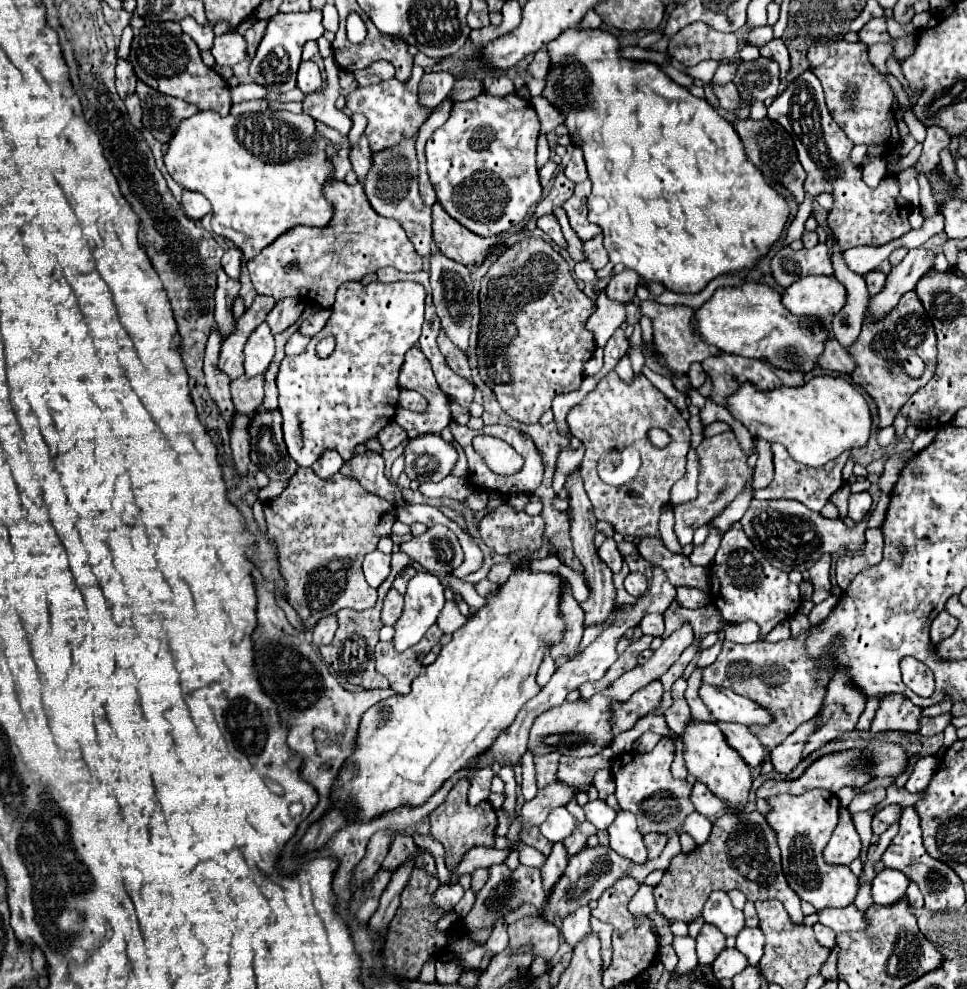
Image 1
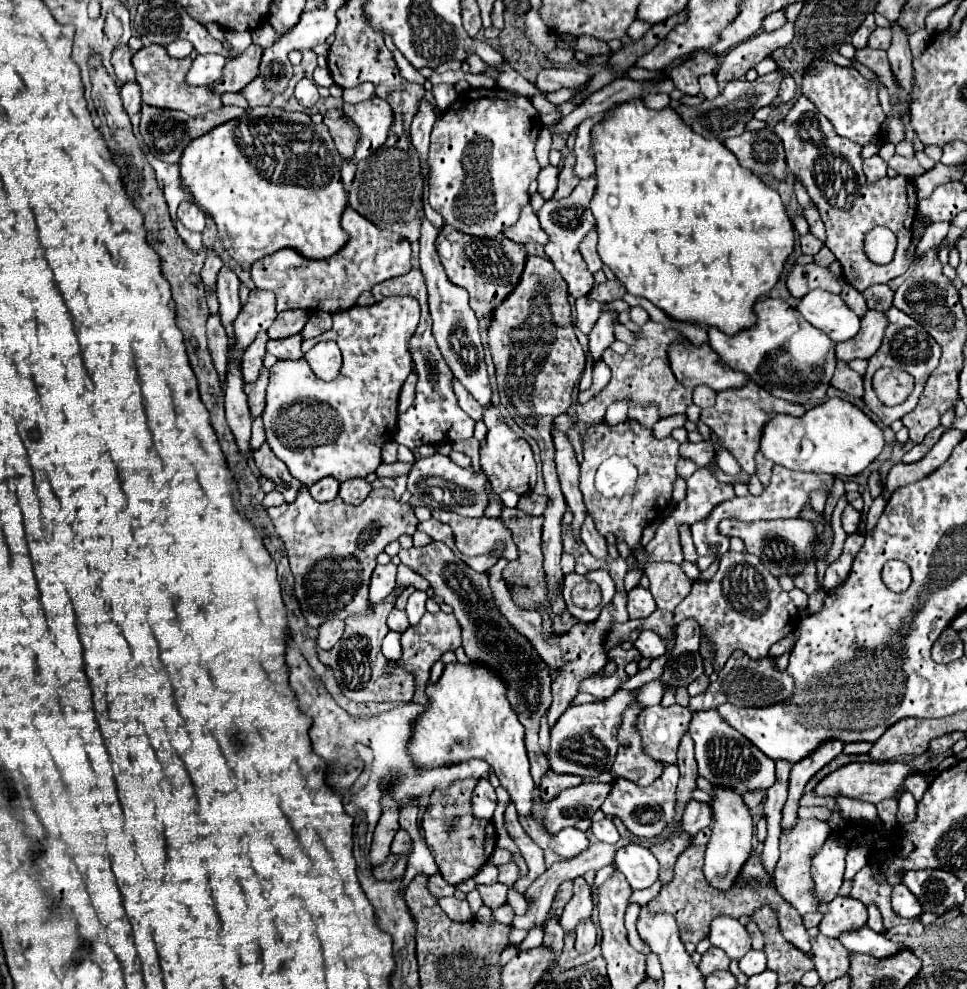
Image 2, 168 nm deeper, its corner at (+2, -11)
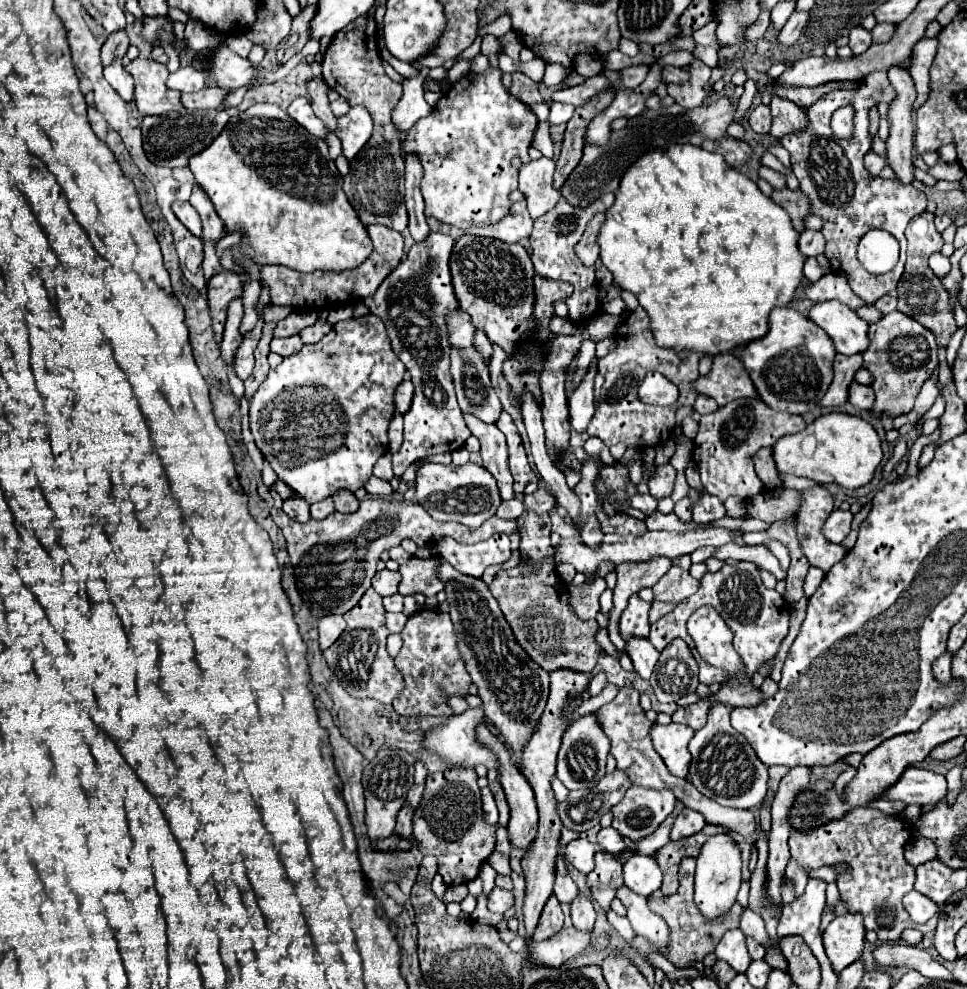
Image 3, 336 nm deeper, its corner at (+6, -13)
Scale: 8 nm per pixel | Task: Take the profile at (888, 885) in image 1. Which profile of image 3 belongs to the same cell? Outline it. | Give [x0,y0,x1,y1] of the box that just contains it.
[903,890,937,924]

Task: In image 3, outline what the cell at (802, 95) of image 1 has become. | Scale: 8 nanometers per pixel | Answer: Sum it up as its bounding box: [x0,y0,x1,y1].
[781,71,927,304]

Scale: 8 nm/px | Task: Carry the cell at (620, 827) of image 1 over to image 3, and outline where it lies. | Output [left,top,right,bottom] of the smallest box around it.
[623,854,663,896]

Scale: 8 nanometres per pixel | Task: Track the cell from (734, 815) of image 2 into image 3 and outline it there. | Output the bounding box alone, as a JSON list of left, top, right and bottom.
[694,834,743,920]

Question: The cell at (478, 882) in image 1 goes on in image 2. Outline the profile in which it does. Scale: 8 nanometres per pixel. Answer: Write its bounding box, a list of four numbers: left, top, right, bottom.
[477,884,509,908]

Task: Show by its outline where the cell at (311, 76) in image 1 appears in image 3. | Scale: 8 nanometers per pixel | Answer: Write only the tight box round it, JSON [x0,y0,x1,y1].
[287,96,327,140]

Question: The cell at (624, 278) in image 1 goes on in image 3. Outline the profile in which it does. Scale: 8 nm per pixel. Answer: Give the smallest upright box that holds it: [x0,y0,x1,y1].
[569,358,597,432]

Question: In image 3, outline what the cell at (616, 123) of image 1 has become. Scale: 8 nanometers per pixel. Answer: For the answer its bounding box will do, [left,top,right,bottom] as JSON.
[597,144,805,356]

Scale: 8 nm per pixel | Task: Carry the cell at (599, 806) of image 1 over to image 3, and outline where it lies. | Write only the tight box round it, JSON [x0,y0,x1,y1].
[597,826,625,854]

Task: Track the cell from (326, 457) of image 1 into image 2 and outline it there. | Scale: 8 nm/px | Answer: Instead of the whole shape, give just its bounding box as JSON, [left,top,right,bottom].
[309,478,339,502]

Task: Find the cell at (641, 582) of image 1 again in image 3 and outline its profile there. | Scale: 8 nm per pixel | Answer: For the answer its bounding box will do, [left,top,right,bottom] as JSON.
[619,594,651,640]

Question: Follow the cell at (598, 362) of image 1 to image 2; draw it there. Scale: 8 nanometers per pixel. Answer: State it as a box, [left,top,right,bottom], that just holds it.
[579,362,611,404]

